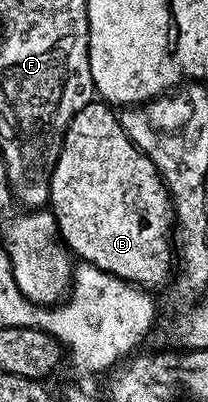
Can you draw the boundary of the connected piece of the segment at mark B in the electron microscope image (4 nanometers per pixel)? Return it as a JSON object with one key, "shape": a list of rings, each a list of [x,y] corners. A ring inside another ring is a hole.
{"shape":[[[92,102],[69,122],[67,133],[63,136],[61,154],[51,172],[49,204],[55,213],[63,243],[80,261],[128,280],[130,284],[138,284],[144,290],[156,290],[173,276],[171,196],[146,152],[127,137],[122,119],[110,111],[114,112],[106,103]]]}

